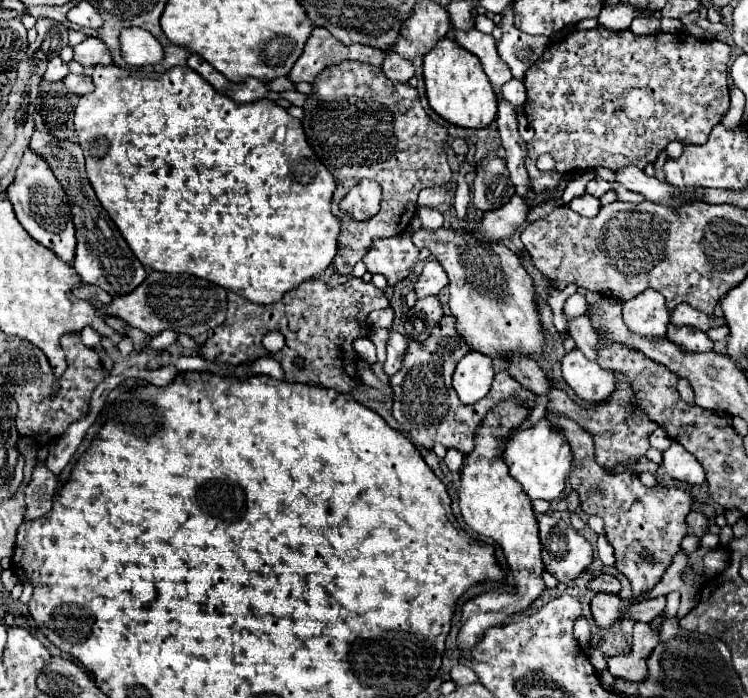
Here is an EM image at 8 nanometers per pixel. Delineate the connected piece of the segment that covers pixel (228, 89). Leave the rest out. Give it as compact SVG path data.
M192 54L188 58L188 66L194 68L218 92L226 94L234 102L256 102L256 100L260 100L260 98L264 98L268 94L268 82L266 80L254 80L254 78L250 78L250 80L242 82L242 84L234 84L234 82L226 80L218 70L214 70L210 64L206 64L206 60L202 60L196 54Z

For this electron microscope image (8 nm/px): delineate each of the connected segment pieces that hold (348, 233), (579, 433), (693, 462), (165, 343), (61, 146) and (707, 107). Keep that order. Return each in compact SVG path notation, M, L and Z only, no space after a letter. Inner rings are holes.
M342 62L326 68L316 80L314 80L314 92L308 104L304 106L306 116L302 120L306 136L322 164L332 172L332 176L338 182L340 192L350 190L356 186L362 178L376 180L382 188L382 208L380 212L370 220L350 220L350 216L342 218L342 232L338 236L338 254L334 258L336 272L350 274L354 264L362 260L362 256L370 250L372 240L378 238L390 238L398 232L406 232L408 226L414 220L414 214L418 210L416 198L418 192L424 188L434 186L448 186L450 182L450 166L446 160L444 146L448 144L448 130L434 122L422 108L418 90L410 84L394 84L382 76L380 68L368 66L368 64L354 64L354 62Z
M546 414L546 416L550 422L558 424L564 430L564 436L568 438L568 442L572 446L574 470L570 472L570 484L580 496L582 510L586 514L598 514L604 520L604 532L606 532L608 542L614 548L618 572L630 580L634 598L644 596L646 592L650 592L660 582L662 574L672 564L672 558L680 552L682 538L688 534L684 520L686 520L686 516L692 508L692 502L694 502L690 492L684 488L668 488L662 484L656 484L654 488L646 488L636 474L610 474L610 472L606 472L594 460L594 438L586 430L582 430L574 420L570 420L566 416L552 416L552 414Z
M672 442L670 448L662 456L664 456L662 466L674 480L680 480L686 484L702 484L704 482L702 464L690 452L686 452L678 442Z
M162 332L162 334L158 334L158 336L154 336L148 344L146 344L146 348L154 348L154 350L164 350L164 348L168 348L172 342L176 340L176 334L174 332Z
M34 132L32 140L30 140L30 150L34 150L38 156L42 156L42 160L46 160L46 164L54 172L56 180L62 184L66 198L70 202L72 222L74 222L76 240L78 240L72 268L78 272L82 282L96 284L102 290L106 290L110 296L120 296L120 294L132 292L146 278L144 266L134 256L134 252L130 250L130 246L118 232L116 224L112 222L108 212L98 202L98 198L92 190L92 184L88 180L86 168L84 168L84 154L82 154L80 144L72 144L68 140L58 140L58 138L50 136L48 132Z
M594 28L570 32L562 40L552 42L542 54L542 60L534 62L524 76L524 114L536 132L528 142L526 158L532 190L536 194L552 192L564 174L576 170L594 170L600 166L622 170L630 164L644 170L644 166L652 164L658 152L672 140L704 144L712 126L720 122L730 104L728 60L728 44L720 40L694 38L688 32L638 36L630 30L610 32L606 28ZM544 152L548 152L556 162L556 168L550 172L536 168L536 160Z

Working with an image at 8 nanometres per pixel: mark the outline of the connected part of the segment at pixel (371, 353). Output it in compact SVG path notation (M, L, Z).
M358 338L353 343L356 353L368 364L373 365L377 362L375 345L369 338Z

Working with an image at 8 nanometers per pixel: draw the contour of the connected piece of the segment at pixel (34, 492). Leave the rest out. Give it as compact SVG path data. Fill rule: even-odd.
M46 460L38 462L30 484L24 490L26 496L26 516L24 520L36 520L50 512L58 476L46 468Z

